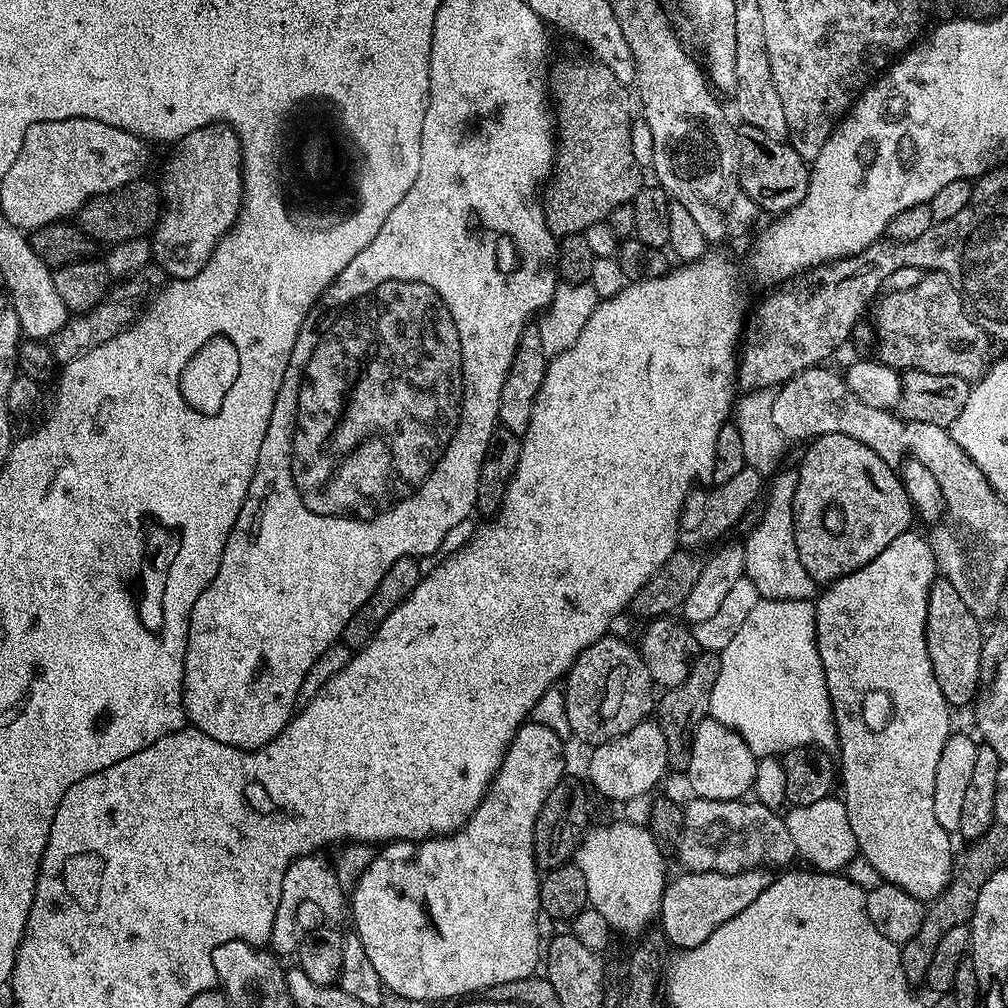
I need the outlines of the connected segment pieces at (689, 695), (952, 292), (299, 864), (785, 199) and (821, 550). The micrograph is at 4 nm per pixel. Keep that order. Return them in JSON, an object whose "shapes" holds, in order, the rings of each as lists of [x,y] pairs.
{"shapes":[[[[707,650],[701,651],[693,660],[690,666],[690,674],[686,674],[686,680],[678,686],[667,689],[661,695],[664,696],[661,700],[659,697],[654,716],[659,723],[662,734],[666,737],[669,769],[687,770],[690,766],[690,754],[692,753],[692,743],[696,737],[696,727],[703,724],[709,715],[712,691],[714,690],[714,682],[718,682],[719,669],[719,655]]],[[[928,272],[910,290],[884,292],[879,300],[875,359],[897,370],[913,368],[926,374],[950,374],[969,382],[984,375],[990,364],[990,337],[972,317],[950,278],[941,272]]],[[[311,854],[308,856],[297,856],[292,864],[286,870],[286,878],[282,878],[282,898],[278,902],[278,914],[274,918],[274,930],[272,931],[272,939],[270,941],[270,948],[277,957],[285,958],[291,957],[298,949],[300,949],[300,938],[304,935],[305,925],[300,925],[300,911],[303,908],[316,907],[322,915],[325,916],[325,921],[336,922],[332,920],[345,919],[346,916],[346,890],[338,882],[336,877],[336,870],[332,867],[329,857],[324,854]]],[[[741,123],[736,128],[738,150],[740,151],[740,191],[748,196],[765,213],[790,212],[806,198],[808,178],[810,175],[809,161],[796,153],[792,145],[779,136],[771,136],[758,126]]],[[[846,434],[818,436],[807,445],[800,465],[795,469],[798,486],[794,490],[793,530],[802,565],[817,586],[827,586],[832,581],[874,562],[898,534],[913,527],[914,509],[906,494],[897,469],[887,464],[870,446],[862,446]]]]}

